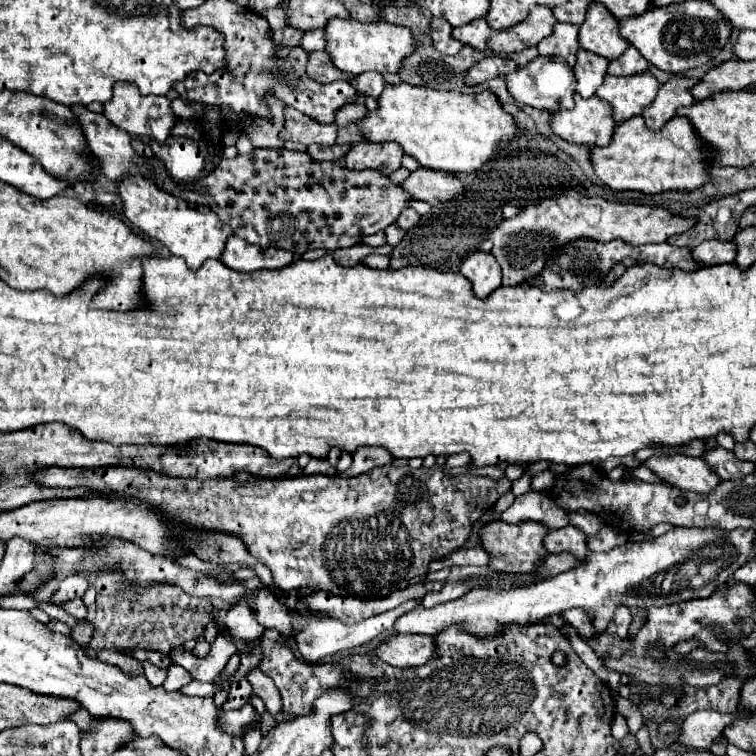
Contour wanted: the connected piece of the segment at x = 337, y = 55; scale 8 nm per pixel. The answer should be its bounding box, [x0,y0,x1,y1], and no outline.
[324,19,412,75]

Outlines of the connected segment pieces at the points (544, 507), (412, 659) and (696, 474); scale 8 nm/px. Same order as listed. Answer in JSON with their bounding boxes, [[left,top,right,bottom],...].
[[500,491,568,529],[374,635,434,667],[644,455,722,495]]

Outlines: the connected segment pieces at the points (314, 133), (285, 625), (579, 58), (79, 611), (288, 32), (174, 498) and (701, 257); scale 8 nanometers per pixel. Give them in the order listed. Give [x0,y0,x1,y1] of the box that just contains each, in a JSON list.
[[280,107,338,145],[252,589,294,637],[574,49,608,99],[62,599,86,619],[276,27,302,55],[36,465,512,599],[692,239,736,265]]

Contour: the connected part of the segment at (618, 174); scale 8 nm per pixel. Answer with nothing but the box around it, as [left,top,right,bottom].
[590,117,708,193]

